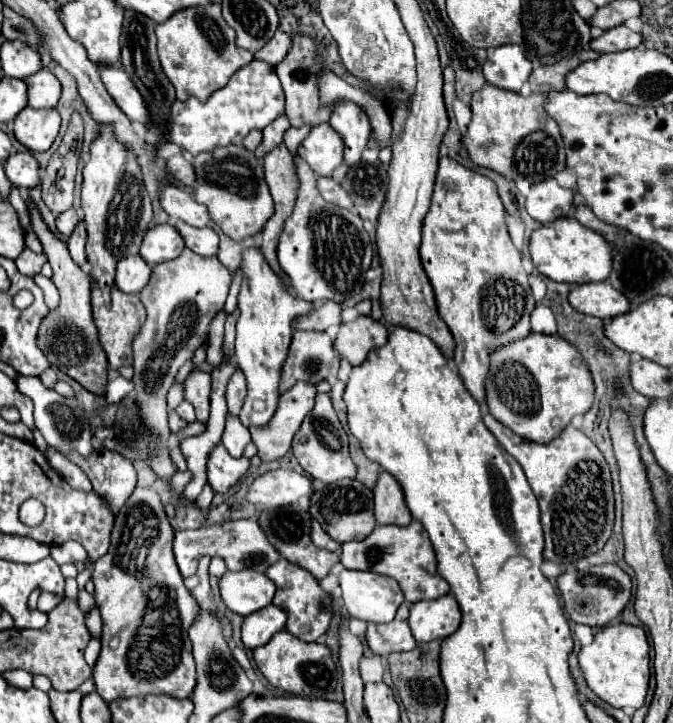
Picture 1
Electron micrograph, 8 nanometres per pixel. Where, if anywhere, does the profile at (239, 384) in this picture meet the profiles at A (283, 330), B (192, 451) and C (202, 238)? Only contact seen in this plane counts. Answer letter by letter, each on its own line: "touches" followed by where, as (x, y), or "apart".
A: touches (246, 387)
B: touches (225, 390)
C: apart

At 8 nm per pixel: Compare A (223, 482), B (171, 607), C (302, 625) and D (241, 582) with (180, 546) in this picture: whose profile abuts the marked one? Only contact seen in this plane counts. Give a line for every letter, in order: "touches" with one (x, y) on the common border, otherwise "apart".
A: apart
B: touches (174, 557)
C: touches (271, 564)
D: touches (246, 569)

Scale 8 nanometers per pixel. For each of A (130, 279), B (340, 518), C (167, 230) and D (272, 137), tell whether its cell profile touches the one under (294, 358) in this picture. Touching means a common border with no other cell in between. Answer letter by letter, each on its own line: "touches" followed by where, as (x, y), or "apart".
A: apart
B: apart
C: apart
D: apart

